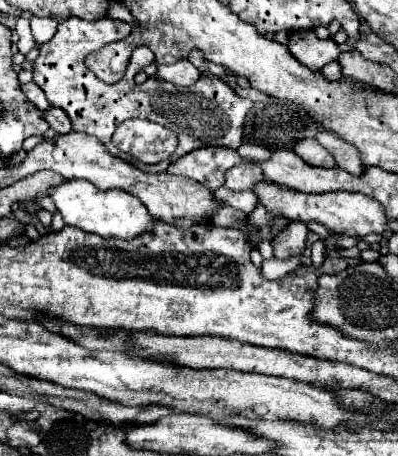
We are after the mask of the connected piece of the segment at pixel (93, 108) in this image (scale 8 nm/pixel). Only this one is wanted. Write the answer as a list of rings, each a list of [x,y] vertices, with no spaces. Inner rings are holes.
[[[69,17],[59,23],[55,37],[39,47],[39,57],[33,63],[33,81],[45,91],[47,101],[53,107],[63,109],[69,115],[75,131],[85,131],[87,135],[97,137],[111,155],[115,155],[115,147],[111,143],[113,127],[133,117],[161,123],[179,135],[179,147],[173,161],[205,145],[225,145],[237,149],[243,141],[243,125],[253,101],[239,97],[215,75],[203,75],[195,85],[177,89],[157,77],[149,77],[143,85],[137,85],[131,71],[127,71],[115,85],[107,85],[87,69],[85,59],[89,53],[116,42],[117,37],[127,37],[129,33],[131,25],[125,21],[109,17],[95,21]]]

